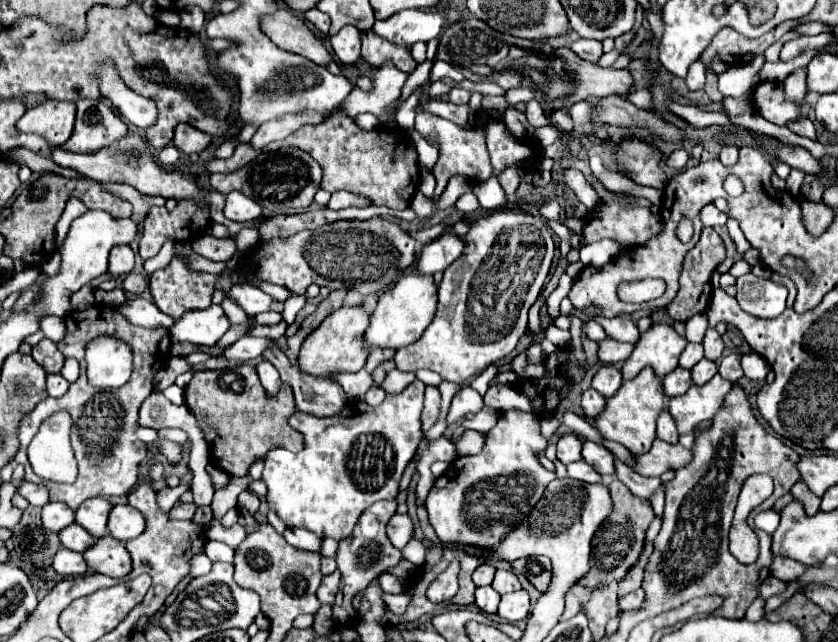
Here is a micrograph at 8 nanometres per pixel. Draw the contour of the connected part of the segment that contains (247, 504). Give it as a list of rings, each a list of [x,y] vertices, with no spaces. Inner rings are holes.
[[[243,491],[239,495],[239,507],[245,509],[249,515],[253,515],[259,509],[259,497],[255,493],[251,493],[251,491]]]

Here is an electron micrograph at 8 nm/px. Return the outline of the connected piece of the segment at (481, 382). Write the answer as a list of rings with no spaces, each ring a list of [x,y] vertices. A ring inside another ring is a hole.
[[[495,365],[487,367],[479,377],[475,377],[475,379],[469,383],[469,387],[473,387],[475,391],[479,391],[479,395],[485,395],[485,391],[489,389],[489,383],[491,383],[491,379],[495,377],[495,373],[497,373],[497,367],[495,367]]]

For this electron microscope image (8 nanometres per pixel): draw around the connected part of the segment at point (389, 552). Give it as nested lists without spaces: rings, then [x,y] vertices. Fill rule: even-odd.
[[[379,501],[375,505],[371,505],[371,509],[365,509],[363,515],[359,517],[351,537],[339,541],[339,549],[337,549],[337,555],[335,555],[335,561],[337,561],[337,569],[341,571],[341,577],[343,577],[343,605],[341,607],[333,607],[333,617],[337,621],[337,625],[347,625],[353,617],[355,617],[355,609],[353,609],[353,597],[363,591],[371,579],[375,579],[377,575],[381,575],[385,569],[397,565],[401,561],[401,551],[395,549],[387,535],[385,535],[385,527],[387,527],[387,521],[391,519],[391,515],[395,513],[395,507],[397,507],[397,501]]]

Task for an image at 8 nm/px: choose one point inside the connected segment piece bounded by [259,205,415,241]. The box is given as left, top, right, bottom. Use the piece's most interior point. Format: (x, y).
(283, 226)

